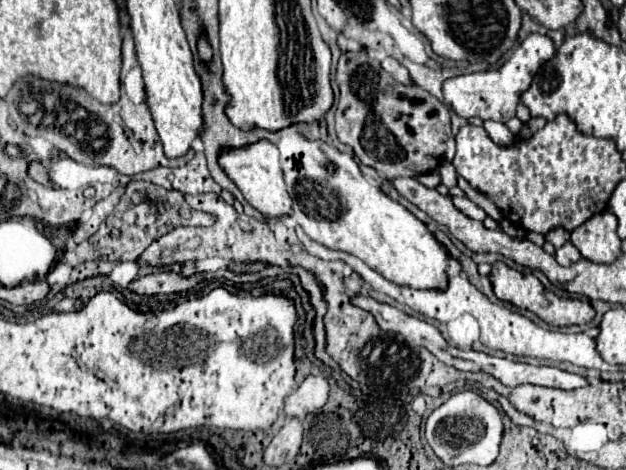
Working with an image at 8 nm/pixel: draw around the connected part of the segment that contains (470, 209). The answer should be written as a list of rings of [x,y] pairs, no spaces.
[[[453,196],[451,200],[453,200],[453,204],[455,204],[455,206],[465,214],[465,216],[469,216],[469,218],[473,218],[473,220],[481,220],[481,222],[487,218],[485,210],[479,208],[475,202],[471,202],[467,196],[463,196],[463,198]]]

